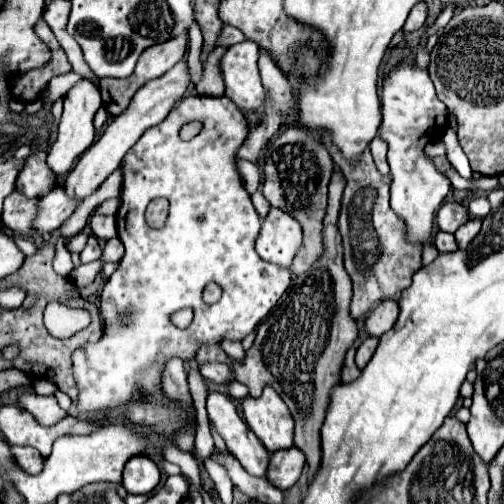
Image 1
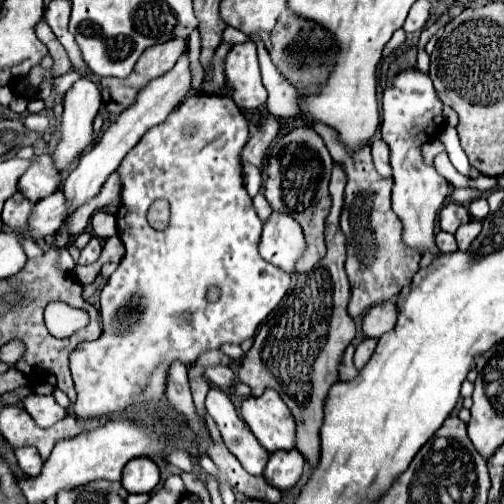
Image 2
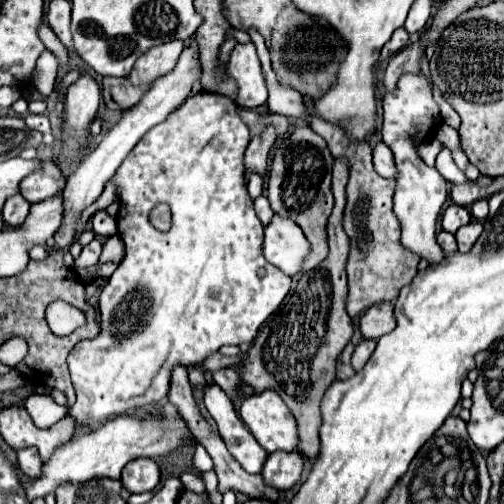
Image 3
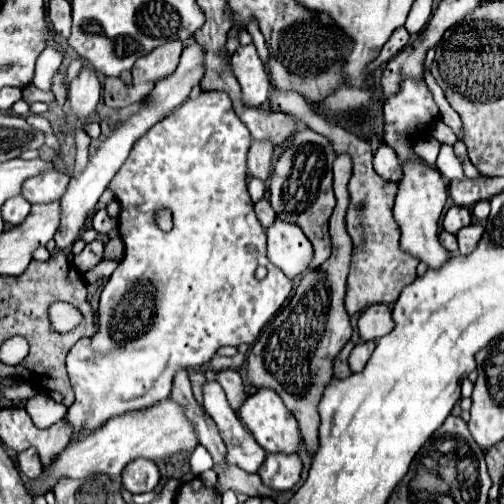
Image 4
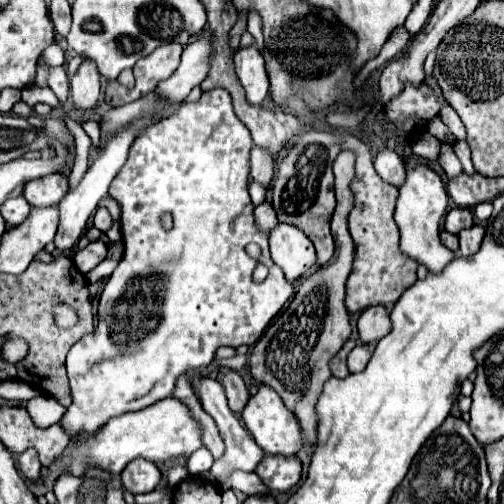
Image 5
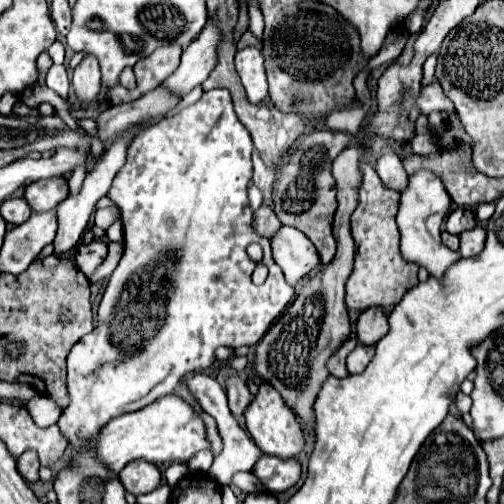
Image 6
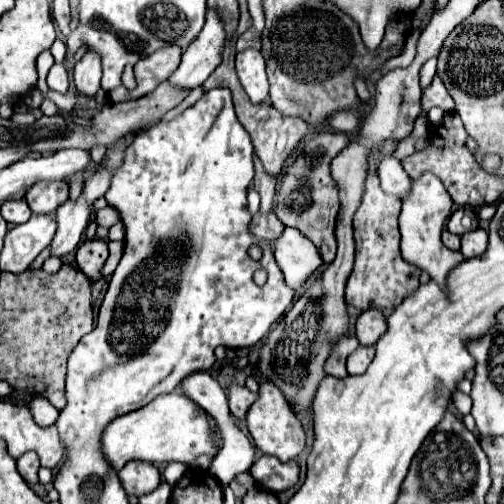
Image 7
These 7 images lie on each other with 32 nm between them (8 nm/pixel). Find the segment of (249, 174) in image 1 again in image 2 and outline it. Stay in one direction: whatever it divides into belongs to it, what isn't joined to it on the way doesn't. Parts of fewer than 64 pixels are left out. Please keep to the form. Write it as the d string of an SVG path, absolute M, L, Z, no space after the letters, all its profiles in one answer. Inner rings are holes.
M244 164L244 176L246 176L246 190L254 198L260 192L260 186L262 186L262 174L258 172L258 168Z

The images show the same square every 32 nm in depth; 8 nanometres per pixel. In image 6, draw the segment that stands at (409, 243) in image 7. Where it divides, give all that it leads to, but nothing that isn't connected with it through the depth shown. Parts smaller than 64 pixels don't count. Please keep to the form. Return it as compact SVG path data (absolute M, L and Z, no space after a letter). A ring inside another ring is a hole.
M420 170L418 174L410 176L410 184L402 192L400 210L396 216L396 222L398 222L398 228L402 234L400 250L402 250L404 260L426 268L430 272L430 276L434 276L434 278L442 278L446 268L450 268L454 264L454 260L460 258L460 252L452 252L440 240L440 226L450 212L450 204L452 204L452 200L448 196L442 180L428 170Z

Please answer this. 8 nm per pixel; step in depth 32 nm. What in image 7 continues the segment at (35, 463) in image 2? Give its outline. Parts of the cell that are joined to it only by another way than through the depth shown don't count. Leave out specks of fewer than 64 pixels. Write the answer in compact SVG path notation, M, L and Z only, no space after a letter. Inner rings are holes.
M26 452L26 454L22 454L16 462L18 462L18 472L20 472L20 476L22 476L30 486L38 484L38 468L40 468L40 462L38 462L36 452Z

